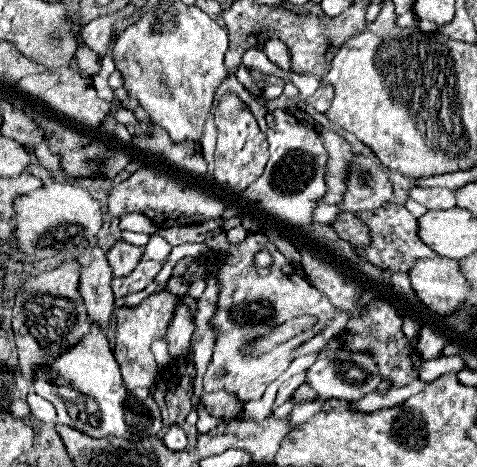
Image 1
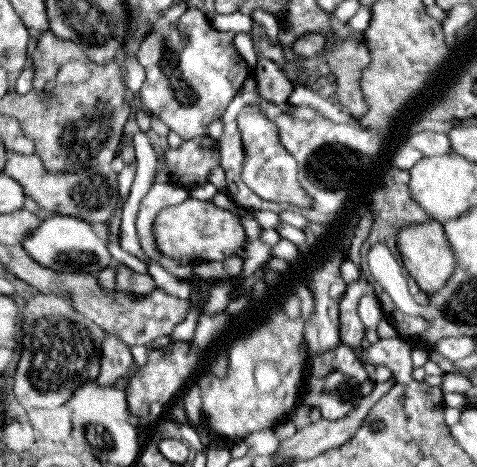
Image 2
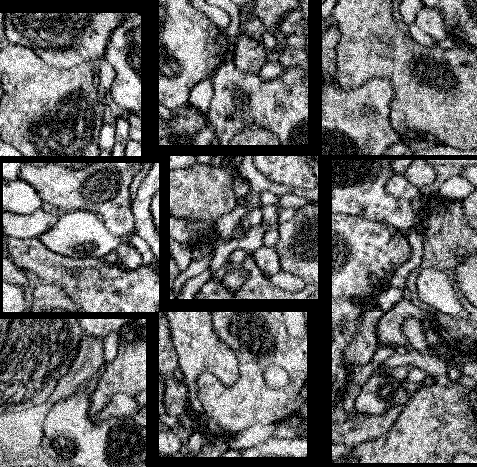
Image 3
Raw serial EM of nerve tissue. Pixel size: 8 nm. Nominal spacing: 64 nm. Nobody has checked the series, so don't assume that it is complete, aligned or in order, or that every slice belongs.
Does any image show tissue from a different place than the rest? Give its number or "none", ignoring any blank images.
none

